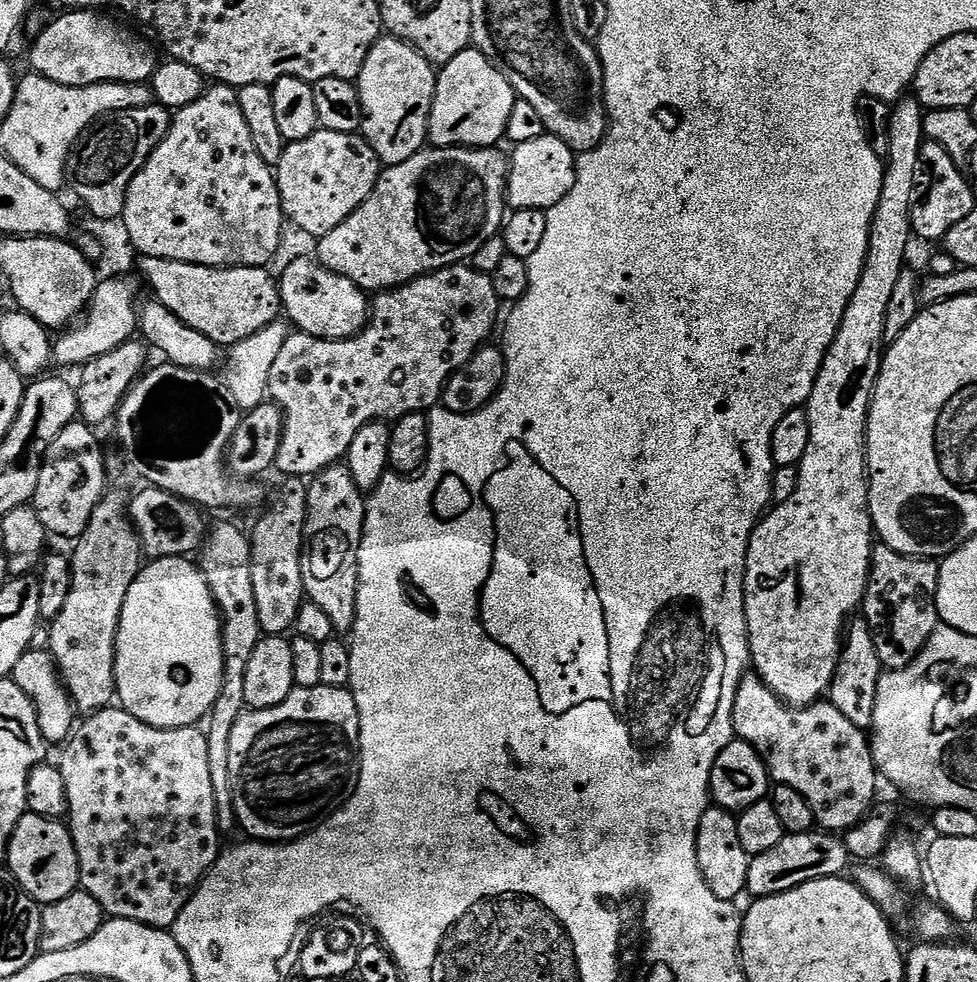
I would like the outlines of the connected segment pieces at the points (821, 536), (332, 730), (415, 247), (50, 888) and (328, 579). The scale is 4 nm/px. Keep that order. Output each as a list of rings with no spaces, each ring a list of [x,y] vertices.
[[[905,95],[891,105],[891,109],[890,150],[884,166],[882,196],[878,198],[872,219],[866,266],[862,270],[858,290],[854,290],[854,298],[850,298],[850,306],[846,306],[846,314],[842,314],[838,334],[834,334],[834,342],[830,342],[830,350],[818,370],[814,390],[806,405],[810,418],[810,442],[798,465],[798,490],[794,490],[794,495],[787,502],[775,505],[761,519],[748,543],[744,609],[748,623],[750,664],[755,675],[779,700],[797,708],[817,703],[823,697],[820,695],[831,689],[846,625],[853,615],[851,612],[863,605],[870,578],[874,529],[872,515],[868,513],[868,407],[872,405],[874,386],[886,351],[886,310],[890,307],[894,286],[898,286],[898,278],[906,271],[904,259],[908,256],[908,243],[914,240],[912,199],[921,169],[920,148],[926,142],[926,109],[915,95]]]
[[[319,684],[313,688],[293,688],[286,702],[278,702],[278,706],[270,706],[266,710],[248,708],[234,722],[234,730],[230,730],[230,786],[234,794],[234,810],[241,829],[249,832],[256,842],[287,842],[312,832],[324,821],[328,820],[356,792],[360,777],[360,723],[358,722],[358,706],[354,702],[351,691],[347,687],[331,688]]]
[[[428,146],[415,152],[410,158],[406,158],[406,162],[387,165],[381,171],[378,182],[372,193],[366,198],[366,202],[362,202],[362,206],[358,206],[358,210],[354,210],[354,214],[350,214],[350,218],[346,218],[346,222],[342,222],[342,226],[334,226],[334,230],[330,230],[330,234],[319,237],[320,253],[318,253],[318,259],[320,263],[330,269],[331,272],[339,272],[346,278],[350,278],[360,288],[364,289],[365,293],[379,294],[394,288],[401,288],[404,284],[410,283],[411,280],[417,280],[419,276],[437,272],[439,268],[448,268],[451,264],[471,261],[473,254],[478,250],[478,246],[482,246],[482,242],[486,242],[486,238],[497,235],[506,219],[506,193],[508,191],[508,165],[510,160],[505,153],[503,156],[499,152],[500,150],[496,146],[490,148],[462,148],[459,146],[434,148]]]
[[[28,812],[18,822],[8,841],[6,863],[12,879],[41,906],[66,898],[66,894],[77,891],[80,883],[78,854],[72,833],[61,821],[47,820],[33,812]]]
[[[347,463],[332,464],[311,477],[308,484],[308,517],[304,531],[304,591],[307,599],[330,616],[335,633],[346,636],[356,624],[356,599],[360,585],[360,543],[364,537],[365,493],[354,482]]]

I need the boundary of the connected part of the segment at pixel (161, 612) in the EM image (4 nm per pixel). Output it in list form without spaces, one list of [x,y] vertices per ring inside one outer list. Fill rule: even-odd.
[[[171,556],[145,563],[130,586],[130,594],[126,594],[126,602],[122,602],[122,618],[116,635],[116,694],[119,707],[134,714],[134,718],[155,728],[191,728],[199,725],[201,723],[199,720],[203,721],[211,713],[214,702],[224,685],[224,646],[220,633],[221,623],[220,609],[216,607],[216,599],[212,596],[210,586],[204,575],[200,573],[199,567],[191,559]]]

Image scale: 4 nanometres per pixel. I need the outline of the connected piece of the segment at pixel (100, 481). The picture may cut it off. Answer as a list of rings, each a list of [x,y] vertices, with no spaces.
[[[73,422],[54,438],[54,442],[50,442],[38,474],[38,486],[30,501],[49,534],[61,536],[69,542],[79,540],[86,526],[90,526],[90,514],[94,514],[109,487],[108,472],[104,469],[104,448],[92,432],[95,431],[89,425]]]

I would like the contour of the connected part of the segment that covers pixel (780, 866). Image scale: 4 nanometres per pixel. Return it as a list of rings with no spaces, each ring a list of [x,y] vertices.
[[[813,830],[806,834],[785,834],[782,842],[778,842],[778,846],[751,857],[750,874],[746,878],[746,892],[752,898],[782,894],[786,890],[802,886],[805,882],[814,882],[818,878],[844,876],[849,868],[850,857],[839,835],[827,830]]]

